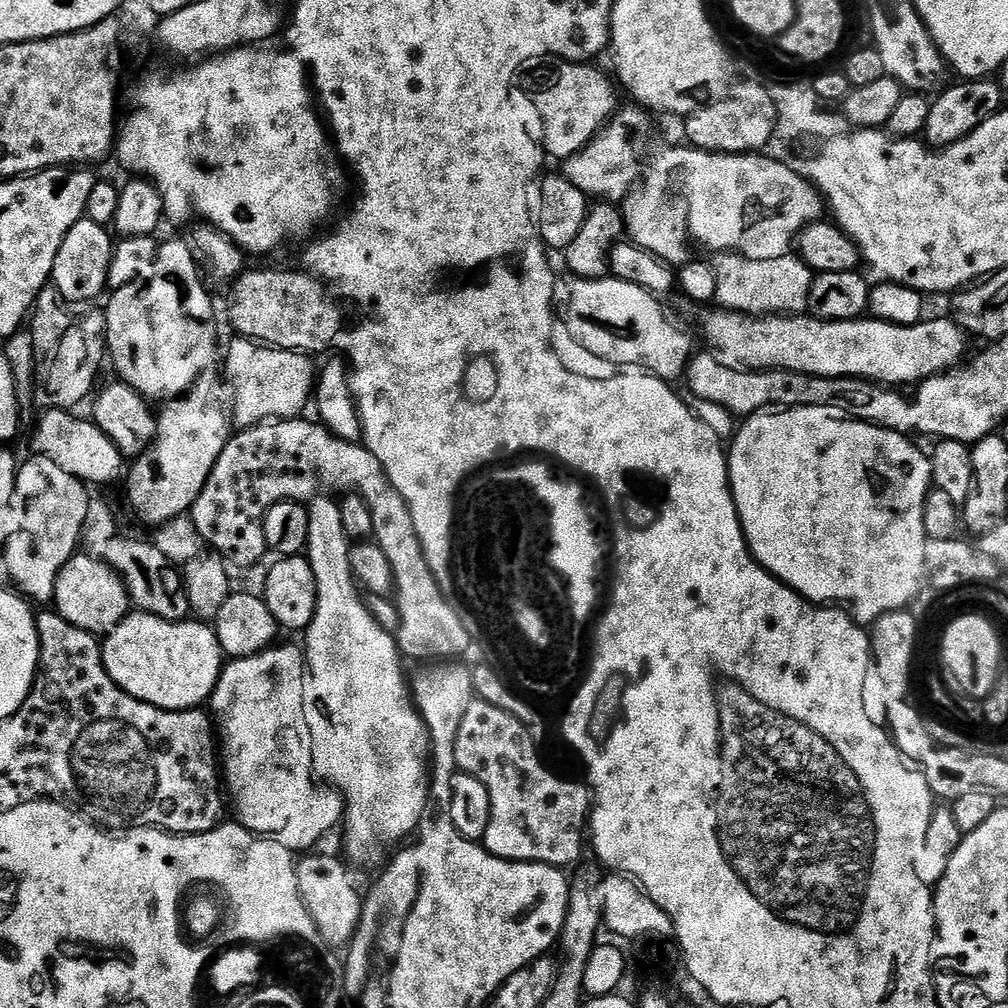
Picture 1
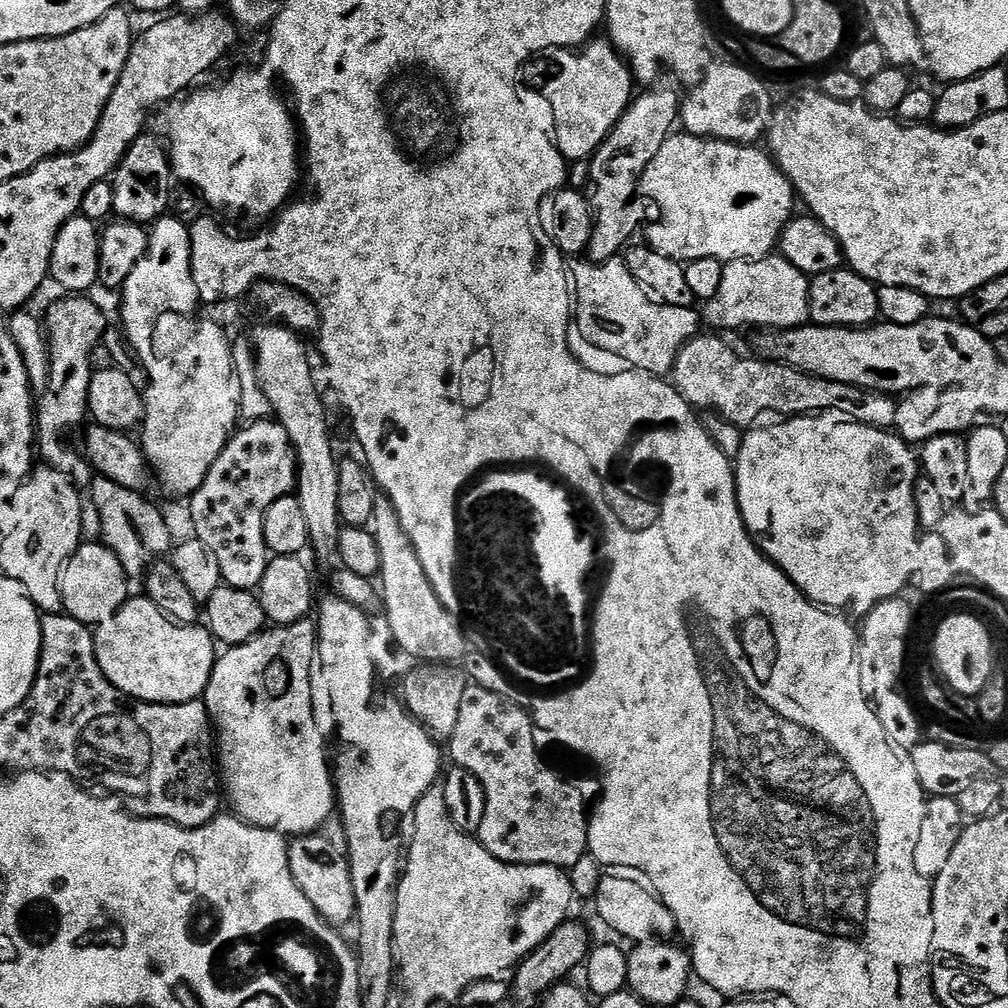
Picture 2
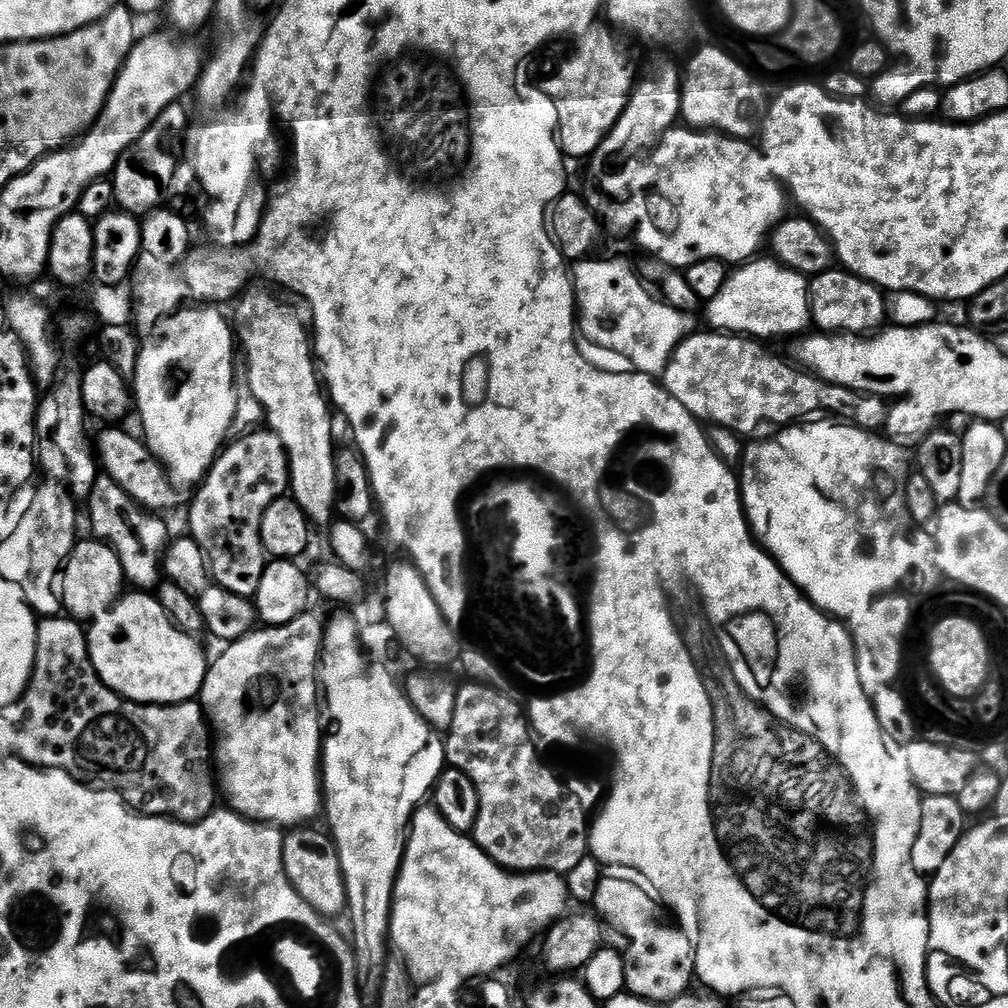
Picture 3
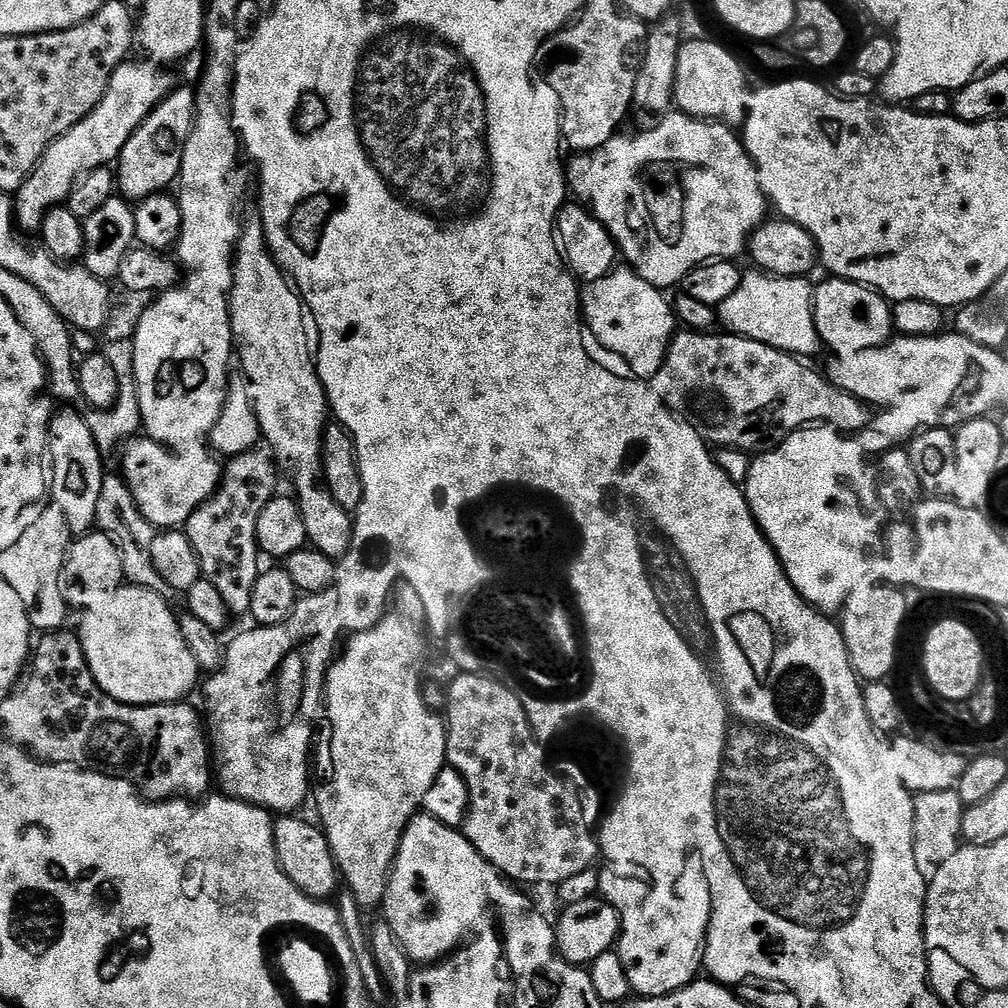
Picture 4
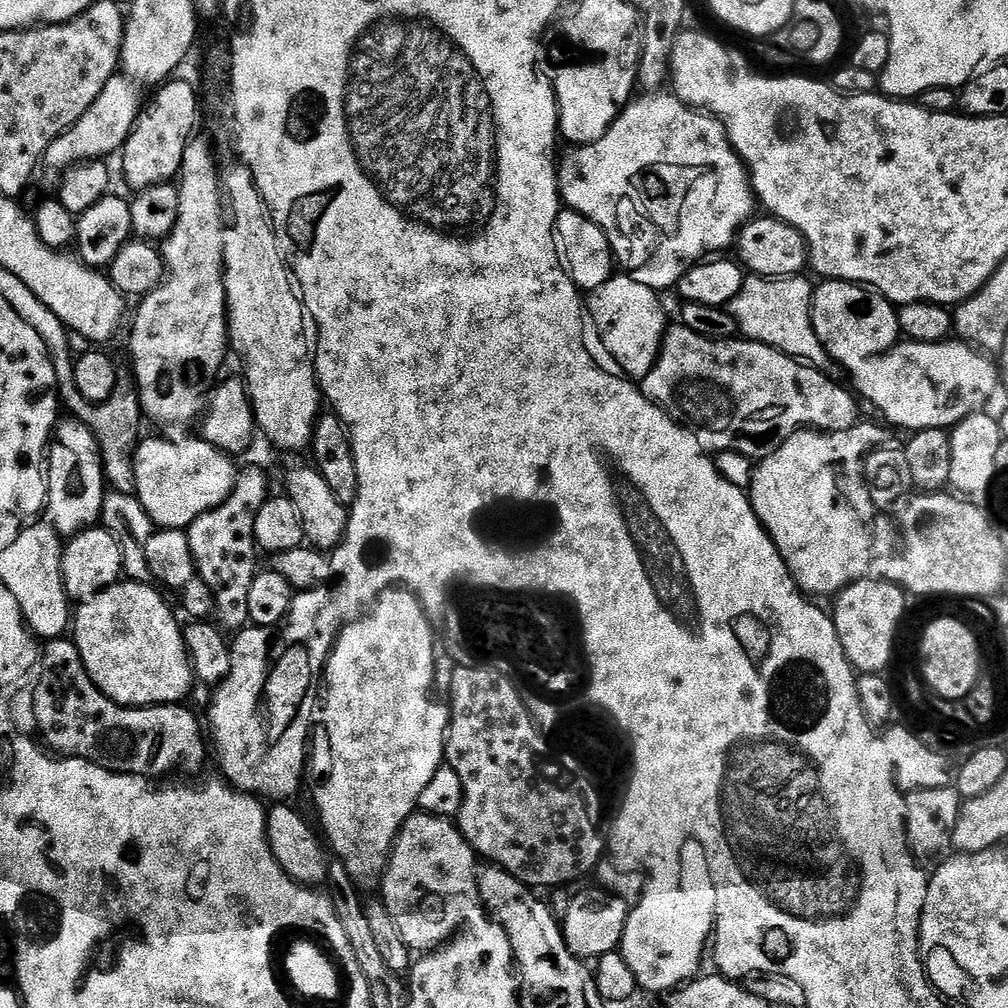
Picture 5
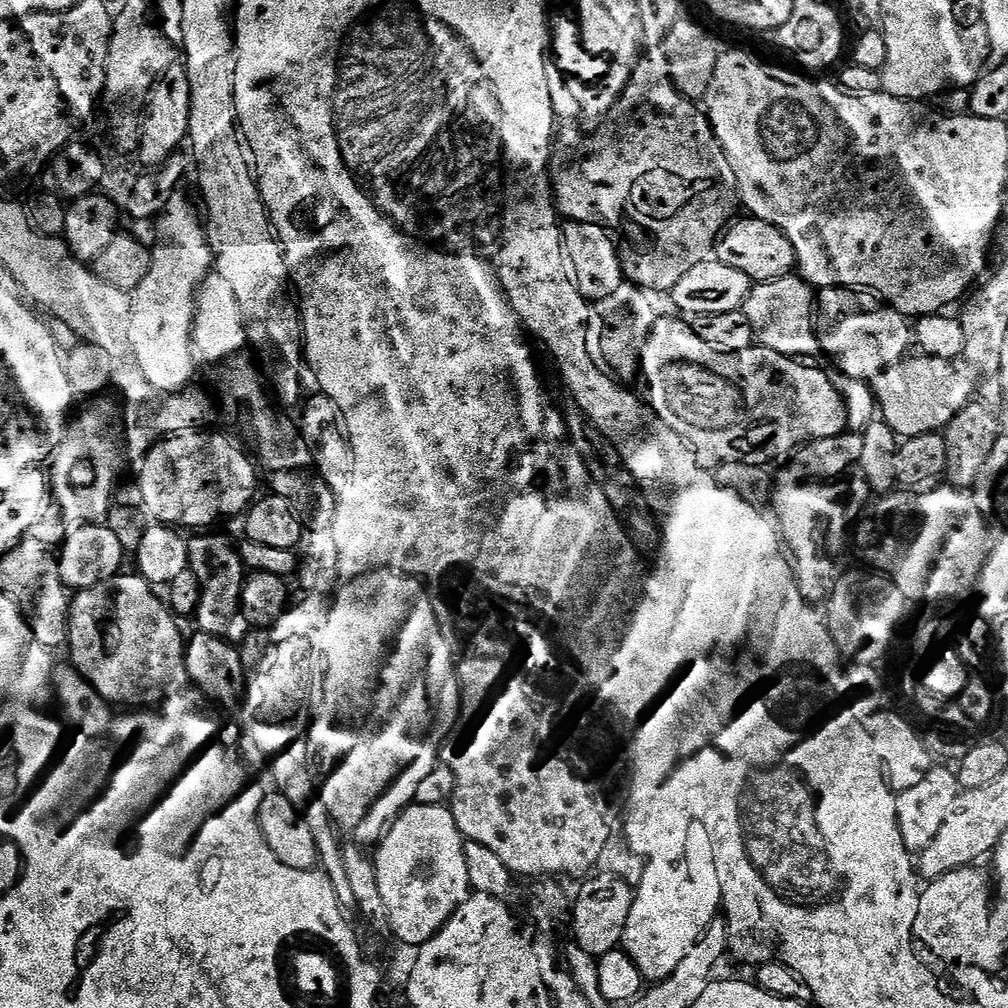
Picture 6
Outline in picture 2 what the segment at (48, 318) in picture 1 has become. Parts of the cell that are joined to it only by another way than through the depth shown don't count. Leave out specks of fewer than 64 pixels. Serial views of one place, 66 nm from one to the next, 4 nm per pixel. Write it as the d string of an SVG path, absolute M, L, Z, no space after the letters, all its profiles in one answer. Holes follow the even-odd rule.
M66 298L56 300L48 308L48 317L42 320L46 329L48 360L52 364L52 373L48 376L48 389L39 393L38 407L34 420L38 425L38 452L45 456L51 467L64 473L77 486L91 485L94 479L93 469L81 453L67 452L67 432L83 422L89 415L88 391L92 381L94 365L92 351L101 347L106 329L105 316L92 301L87 298Z

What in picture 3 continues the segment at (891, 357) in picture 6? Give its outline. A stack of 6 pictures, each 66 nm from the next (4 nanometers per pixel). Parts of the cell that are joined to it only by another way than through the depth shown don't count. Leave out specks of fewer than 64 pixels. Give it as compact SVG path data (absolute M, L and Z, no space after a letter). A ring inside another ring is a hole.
M847 270L836 271L822 272L811 281L810 299L815 327L820 327L817 329L824 334L875 333L885 323L884 318L886 320L885 293L861 276L854 276Z

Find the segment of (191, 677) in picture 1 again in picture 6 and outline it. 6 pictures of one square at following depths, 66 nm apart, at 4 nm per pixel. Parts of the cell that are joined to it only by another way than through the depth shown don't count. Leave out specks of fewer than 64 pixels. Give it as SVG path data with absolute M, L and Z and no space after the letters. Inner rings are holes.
M117 574L111 580L93 588L81 588L71 597L68 609L68 642L72 648L71 663L94 686L105 700L116 706L140 706L160 700L176 684L179 676L185 675L185 637L180 637L177 617L167 603L155 596L153 585L143 576Z

